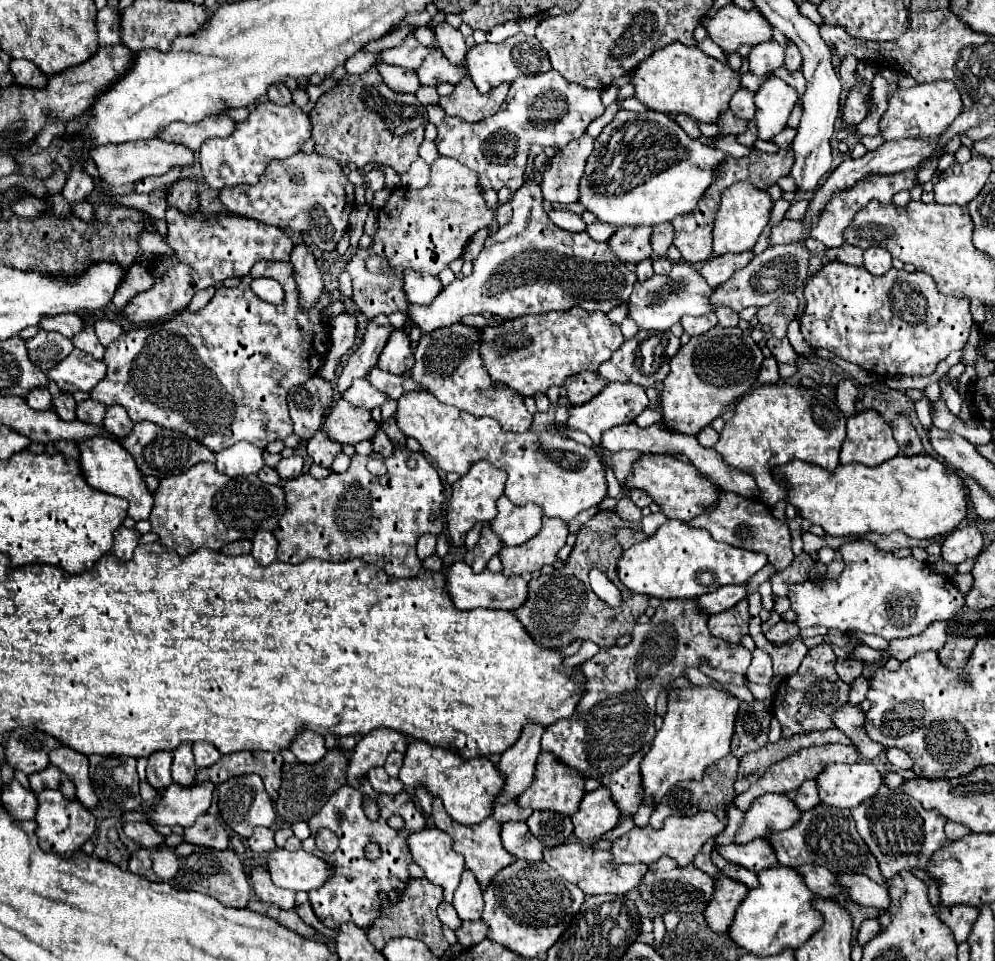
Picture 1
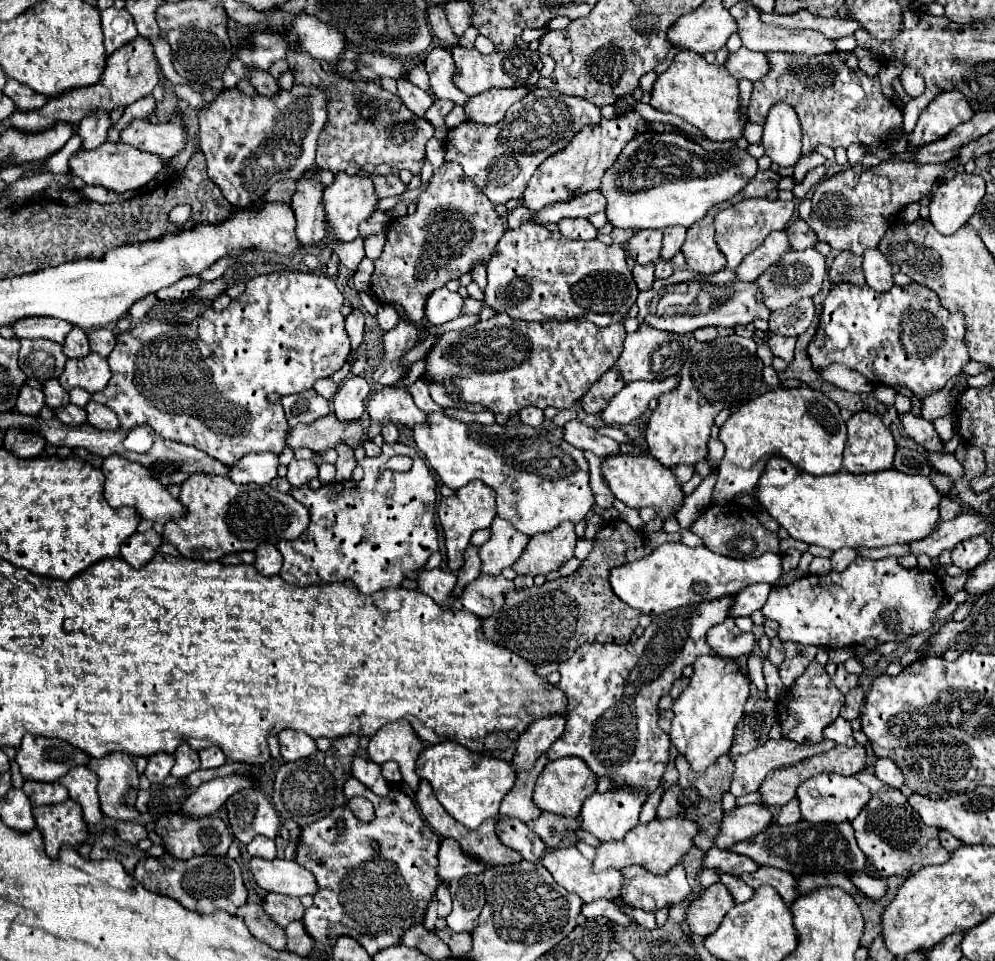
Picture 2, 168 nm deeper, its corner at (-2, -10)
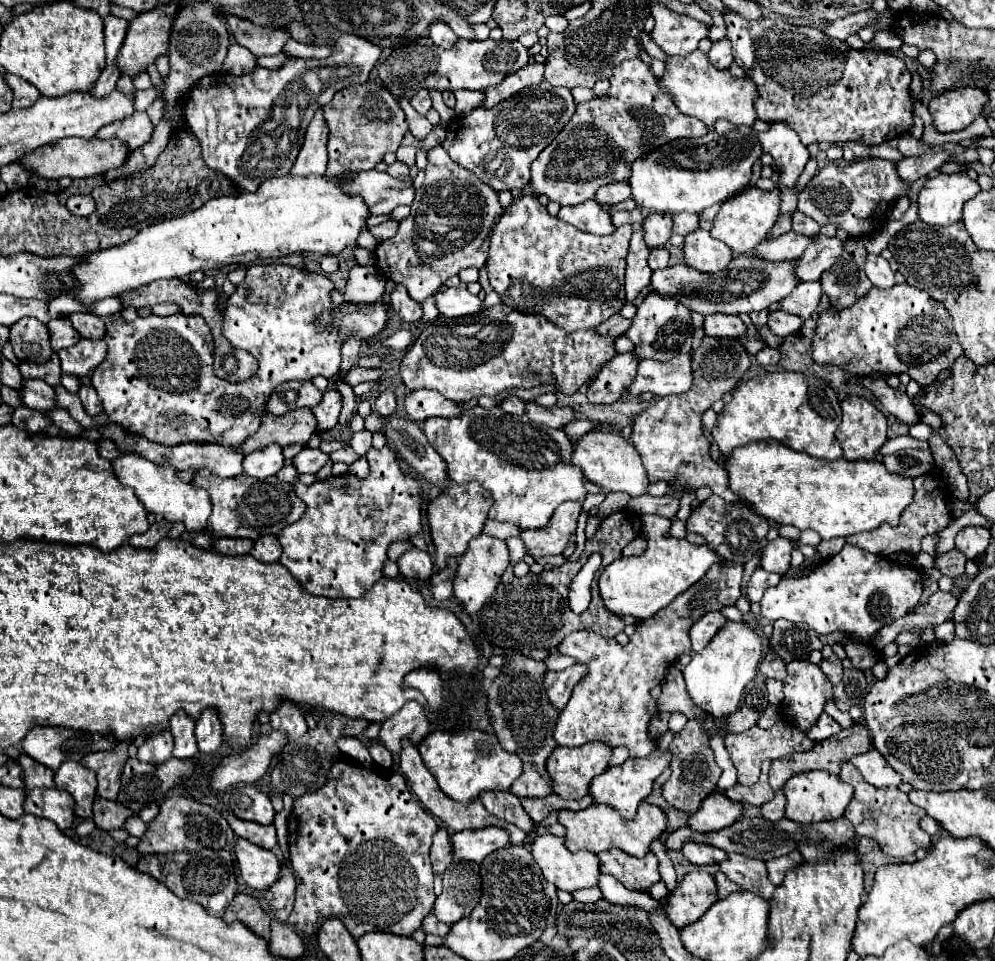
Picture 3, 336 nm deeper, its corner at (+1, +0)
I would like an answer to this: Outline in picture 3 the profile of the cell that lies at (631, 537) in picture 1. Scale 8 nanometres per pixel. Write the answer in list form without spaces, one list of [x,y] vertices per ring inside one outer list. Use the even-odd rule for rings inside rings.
[[[637,536],[633,542],[629,542],[629,544],[625,546],[623,556],[639,556],[639,554],[645,552],[645,548],[647,548],[647,540],[645,540],[645,536]]]

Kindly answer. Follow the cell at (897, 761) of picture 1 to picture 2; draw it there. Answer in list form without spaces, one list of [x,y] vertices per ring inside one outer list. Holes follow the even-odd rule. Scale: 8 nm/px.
[[[880,758],[874,762],[874,776],[890,788],[902,788],[902,784],[904,784],[904,776],[902,776],[900,768],[888,758]]]

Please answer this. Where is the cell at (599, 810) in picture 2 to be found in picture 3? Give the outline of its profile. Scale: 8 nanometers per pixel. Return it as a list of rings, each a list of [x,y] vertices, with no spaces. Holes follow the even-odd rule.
[[[661,750],[657,754],[651,754],[649,758],[631,758],[625,764],[613,766],[613,768],[605,770],[603,774],[599,774],[597,778],[593,778],[589,796],[593,798],[595,804],[605,804],[605,806],[617,810],[621,814],[621,818],[631,820],[631,818],[635,818],[637,806],[651,794],[655,778],[669,766],[669,762],[671,762],[671,754],[661,752]]]

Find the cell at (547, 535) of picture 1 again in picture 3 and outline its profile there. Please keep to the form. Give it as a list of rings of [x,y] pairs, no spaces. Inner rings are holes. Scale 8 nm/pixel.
[[[563,502],[549,524],[539,530],[521,530],[521,540],[527,548],[527,554],[535,560],[545,556],[563,554],[563,550],[573,542],[577,518],[581,512],[581,504],[577,502]]]

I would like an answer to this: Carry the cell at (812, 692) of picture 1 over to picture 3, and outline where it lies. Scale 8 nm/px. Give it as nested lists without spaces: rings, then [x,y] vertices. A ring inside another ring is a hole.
[[[807,658],[793,660],[787,664],[787,678],[783,680],[783,692],[785,698],[781,702],[781,714],[789,724],[799,728],[801,732],[811,730],[817,724],[817,718],[823,714],[825,702],[833,700],[833,684],[823,674],[823,670],[817,664],[809,662]]]

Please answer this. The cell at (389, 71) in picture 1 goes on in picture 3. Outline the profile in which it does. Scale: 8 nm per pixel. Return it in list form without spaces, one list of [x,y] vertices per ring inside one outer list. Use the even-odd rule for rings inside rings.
[[[419,90],[415,92],[415,96],[411,98],[411,106],[419,112],[419,114],[427,114],[427,110],[431,108],[431,98],[427,90]]]

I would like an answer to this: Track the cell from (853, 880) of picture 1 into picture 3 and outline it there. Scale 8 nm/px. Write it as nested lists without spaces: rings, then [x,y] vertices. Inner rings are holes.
[[[785,856],[785,858],[773,858],[767,862],[769,866],[769,878],[771,882],[775,882],[775,886],[779,886],[783,880],[785,880],[785,874],[789,868],[797,868],[799,862],[793,860],[791,856]]]

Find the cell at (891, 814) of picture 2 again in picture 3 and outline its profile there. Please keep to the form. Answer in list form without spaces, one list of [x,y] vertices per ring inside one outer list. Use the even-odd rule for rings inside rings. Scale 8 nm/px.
[[[851,762],[843,764],[839,776],[841,776],[841,780],[855,786],[855,796],[845,810],[845,818],[855,826],[857,836],[873,838],[879,844],[881,852],[887,856],[893,856],[893,858],[905,858],[905,856],[915,854],[915,850],[919,850],[919,848],[931,846],[931,836],[925,830],[921,830],[921,826],[919,826],[921,818],[925,816],[925,810],[911,804],[905,792],[901,792],[899,788],[871,786],[869,782],[865,782],[861,772]]]

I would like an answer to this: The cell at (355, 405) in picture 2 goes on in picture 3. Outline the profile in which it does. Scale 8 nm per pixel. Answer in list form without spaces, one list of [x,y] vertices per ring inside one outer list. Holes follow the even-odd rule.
[[[327,390],[323,394],[321,404],[311,408],[317,422],[319,422],[319,432],[325,432],[325,430],[331,430],[337,426],[341,404],[343,404],[343,396],[337,390]]]

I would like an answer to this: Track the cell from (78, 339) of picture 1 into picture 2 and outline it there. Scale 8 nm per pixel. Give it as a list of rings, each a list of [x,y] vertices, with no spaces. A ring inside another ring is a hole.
[[[72,328],[62,344],[62,350],[68,358],[84,358],[90,354],[90,344],[88,338],[84,334],[84,330],[80,328]]]

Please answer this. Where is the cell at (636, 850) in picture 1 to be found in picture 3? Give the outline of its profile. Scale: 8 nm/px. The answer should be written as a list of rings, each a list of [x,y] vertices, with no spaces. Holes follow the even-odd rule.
[[[641,802],[641,806],[637,808],[637,816],[633,820],[623,820],[615,810],[609,810],[607,806],[589,806],[581,812],[571,812],[571,810],[563,810],[559,814],[561,824],[567,828],[567,848],[571,852],[579,852],[579,850],[589,850],[589,852],[605,852],[611,848],[619,848],[629,856],[635,858],[643,858],[649,850],[651,850],[651,842],[659,840],[661,834],[667,830],[667,814],[653,804]]]

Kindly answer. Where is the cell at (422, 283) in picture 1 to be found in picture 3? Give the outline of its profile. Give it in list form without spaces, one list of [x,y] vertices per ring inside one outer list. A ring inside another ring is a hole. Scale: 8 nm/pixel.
[[[443,288],[435,296],[437,310],[441,316],[447,318],[457,318],[457,316],[467,316],[467,314],[477,314],[481,310],[481,300],[473,296],[467,288]]]

